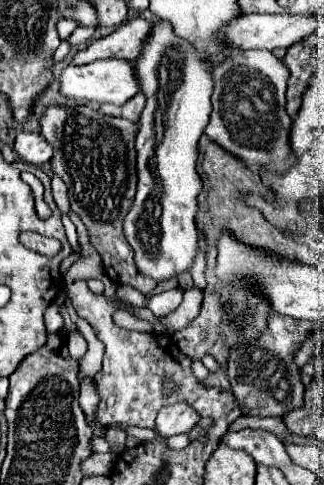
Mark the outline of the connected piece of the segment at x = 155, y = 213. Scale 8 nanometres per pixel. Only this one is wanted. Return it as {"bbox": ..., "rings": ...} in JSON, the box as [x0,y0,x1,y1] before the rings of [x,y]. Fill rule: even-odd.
{"bbox":[124,21,212,281],"rings":[[[166,21],[154,23],[144,53],[136,61],[136,77],[140,91],[146,95],[146,107],[136,135],[136,199],[124,219],[124,233],[136,253],[140,273],[156,281],[189,270],[196,255],[194,215],[198,209],[196,197],[202,189],[196,159],[198,139],[212,113],[212,65],[200,59],[188,41],[176,37]]]}

